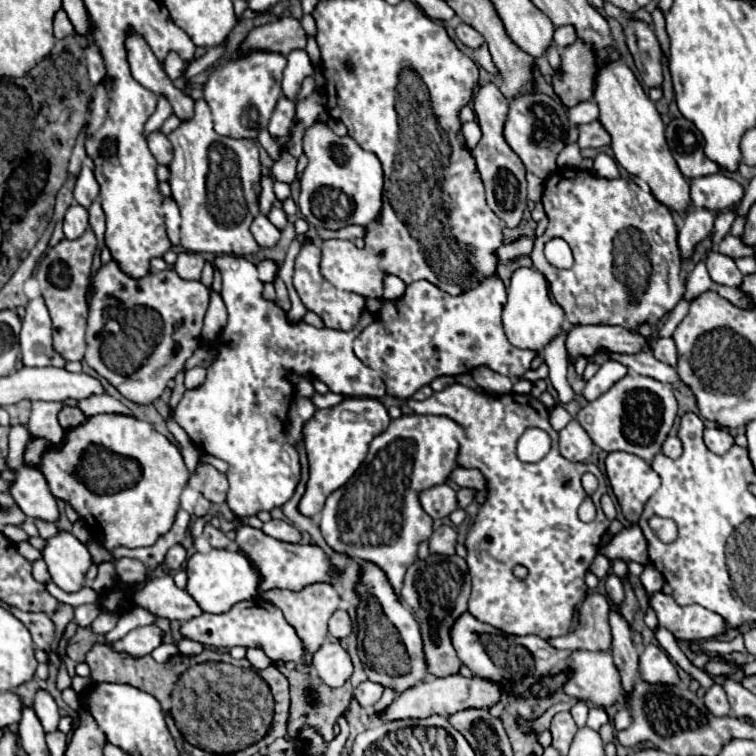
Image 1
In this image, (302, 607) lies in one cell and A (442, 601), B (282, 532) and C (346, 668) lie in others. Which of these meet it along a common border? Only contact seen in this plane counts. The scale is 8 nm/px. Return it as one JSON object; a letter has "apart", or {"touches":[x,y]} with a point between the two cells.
{"A":"apart","B":"apart","C":{"touches":[318,649]}}

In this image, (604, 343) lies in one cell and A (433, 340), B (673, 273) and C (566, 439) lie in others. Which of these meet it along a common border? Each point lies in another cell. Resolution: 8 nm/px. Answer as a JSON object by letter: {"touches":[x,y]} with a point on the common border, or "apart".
{"A":"apart","B":{"touches":[604,324]},"C":"apart"}

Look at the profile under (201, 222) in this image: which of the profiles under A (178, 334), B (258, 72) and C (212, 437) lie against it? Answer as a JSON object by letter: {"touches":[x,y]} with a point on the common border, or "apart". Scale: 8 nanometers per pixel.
{"A":"apart","B":{"touches":[214,127]},"C":{"touches":[229,254]}}

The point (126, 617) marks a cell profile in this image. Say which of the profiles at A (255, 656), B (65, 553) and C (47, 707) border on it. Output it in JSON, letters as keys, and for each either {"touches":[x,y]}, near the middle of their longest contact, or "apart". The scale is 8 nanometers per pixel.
{"A":"apart","B":"apart","C":"apart"}

